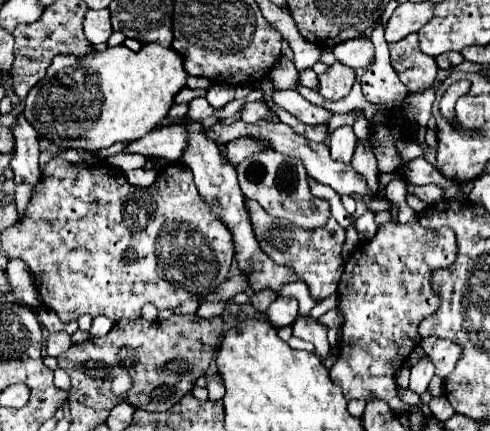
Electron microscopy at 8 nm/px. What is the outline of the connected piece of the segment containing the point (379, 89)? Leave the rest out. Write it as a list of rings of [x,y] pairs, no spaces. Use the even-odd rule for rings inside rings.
[[[376,19],[372,27],[374,27],[374,33],[370,41],[374,43],[376,57],[374,57],[374,63],[362,75],[362,91],[370,103],[392,109],[394,103],[400,105],[404,101],[404,97],[408,95],[408,89],[402,87],[402,81],[398,79],[396,71],[390,65],[388,43],[384,39],[384,27],[380,25],[380,19]]]

